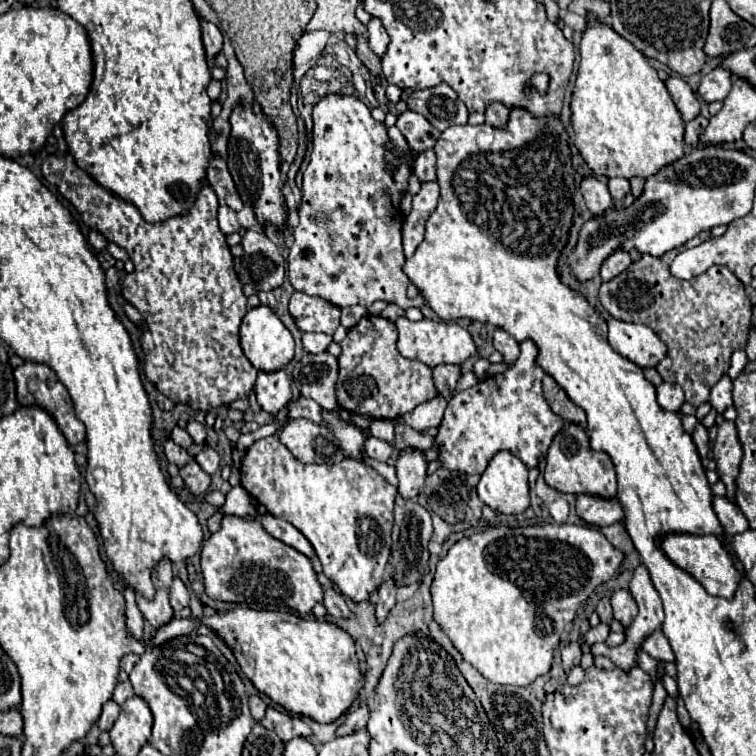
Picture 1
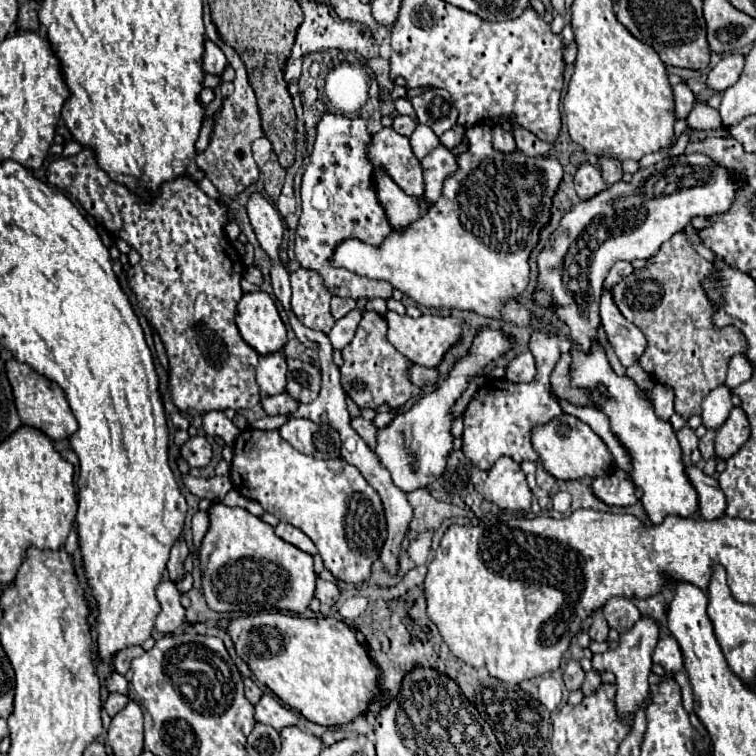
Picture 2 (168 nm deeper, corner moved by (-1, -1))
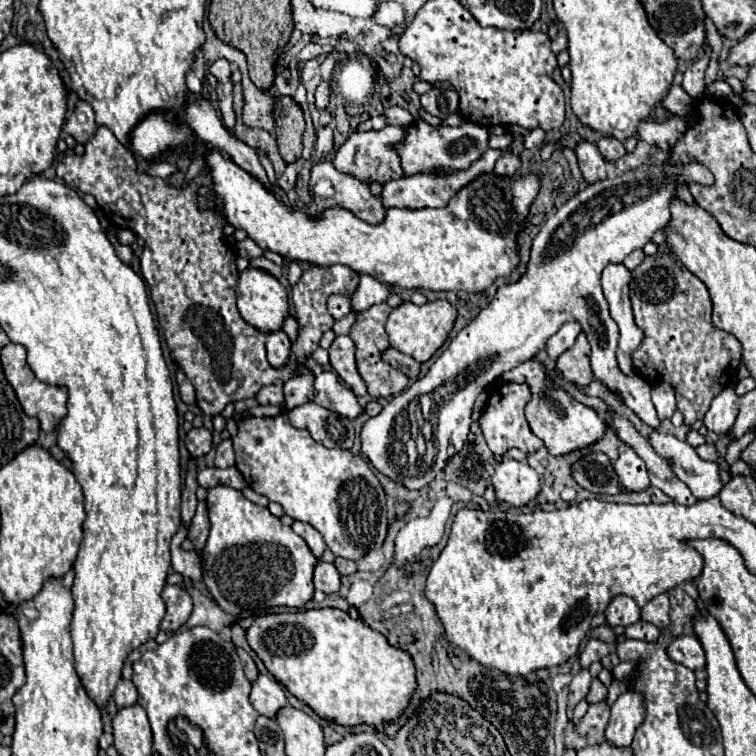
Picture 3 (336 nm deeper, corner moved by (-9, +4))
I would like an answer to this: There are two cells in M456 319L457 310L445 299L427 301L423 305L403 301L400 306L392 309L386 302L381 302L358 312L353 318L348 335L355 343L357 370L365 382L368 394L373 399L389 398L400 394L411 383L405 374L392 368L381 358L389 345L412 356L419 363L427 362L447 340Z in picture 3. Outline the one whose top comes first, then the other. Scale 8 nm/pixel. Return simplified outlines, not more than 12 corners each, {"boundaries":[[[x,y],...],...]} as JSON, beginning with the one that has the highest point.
{"boundaries":[[[445,299],[403,301],[385,325],[392,348],[427,362],[457,310]],[[391,306],[358,312],[348,332],[357,370],[373,399],[411,383],[381,358]]]}

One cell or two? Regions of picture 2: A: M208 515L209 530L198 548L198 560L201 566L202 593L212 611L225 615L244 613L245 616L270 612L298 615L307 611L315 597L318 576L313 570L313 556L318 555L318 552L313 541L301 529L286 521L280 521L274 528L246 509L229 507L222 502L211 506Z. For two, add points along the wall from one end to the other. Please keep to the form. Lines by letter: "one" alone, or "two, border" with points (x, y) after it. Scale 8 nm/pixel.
A: two, border (274, 528), (274, 532), (278, 536), (312, 556)

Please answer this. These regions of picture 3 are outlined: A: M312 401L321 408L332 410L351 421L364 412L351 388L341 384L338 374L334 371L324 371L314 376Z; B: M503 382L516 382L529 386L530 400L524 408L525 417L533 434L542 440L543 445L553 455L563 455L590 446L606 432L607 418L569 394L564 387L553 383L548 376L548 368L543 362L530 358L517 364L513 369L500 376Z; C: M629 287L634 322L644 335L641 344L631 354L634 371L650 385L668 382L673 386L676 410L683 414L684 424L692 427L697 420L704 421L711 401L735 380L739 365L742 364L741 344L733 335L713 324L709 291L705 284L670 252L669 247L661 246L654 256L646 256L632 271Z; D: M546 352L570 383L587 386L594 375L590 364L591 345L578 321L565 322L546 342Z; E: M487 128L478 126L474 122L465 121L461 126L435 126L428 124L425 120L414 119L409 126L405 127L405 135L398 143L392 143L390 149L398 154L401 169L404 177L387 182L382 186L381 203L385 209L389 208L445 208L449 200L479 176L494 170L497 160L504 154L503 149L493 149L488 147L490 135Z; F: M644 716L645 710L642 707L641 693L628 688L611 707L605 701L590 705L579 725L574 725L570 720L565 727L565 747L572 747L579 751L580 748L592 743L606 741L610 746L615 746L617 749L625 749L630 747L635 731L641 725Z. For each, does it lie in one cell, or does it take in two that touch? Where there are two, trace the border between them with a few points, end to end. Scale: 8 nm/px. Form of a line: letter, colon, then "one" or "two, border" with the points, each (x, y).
A: one
B: one
C: one
D: two, border (581, 332), (576, 336), (572, 344), (556, 358), (556, 361)
E: two, border (488, 147), (468, 168), (458, 169), (453, 173), (444, 175), (424, 172), (404, 177)
F: two, border (610, 707), (608, 720), (604, 727), (604, 737), (606, 740)

